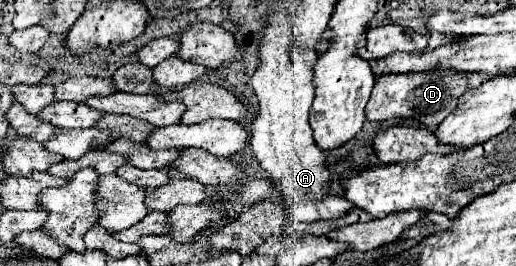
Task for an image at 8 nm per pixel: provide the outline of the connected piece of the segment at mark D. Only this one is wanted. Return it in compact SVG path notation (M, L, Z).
M431 71L417 75L377 75L371 99L365 107L365 115L369 121L383 121L393 117L411 117L421 125L435 129L451 109L455 109L455 101L467 89L483 83L479 73L453 73L453 71Z

